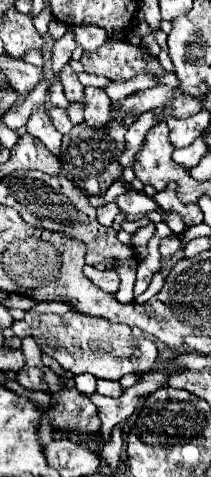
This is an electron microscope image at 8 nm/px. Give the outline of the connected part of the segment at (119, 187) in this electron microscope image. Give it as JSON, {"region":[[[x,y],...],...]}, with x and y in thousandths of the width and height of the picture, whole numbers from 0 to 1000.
{"region":[[[578,377],[550,379],[531,384],[540,388],[526,388],[502,407],[455,413],[455,411],[422,411],[427,426],[450,436],[464,436],[469,432],[545,423],[550,415],[583,405],[602,403],[602,396],[592,392],[592,382]]]}

